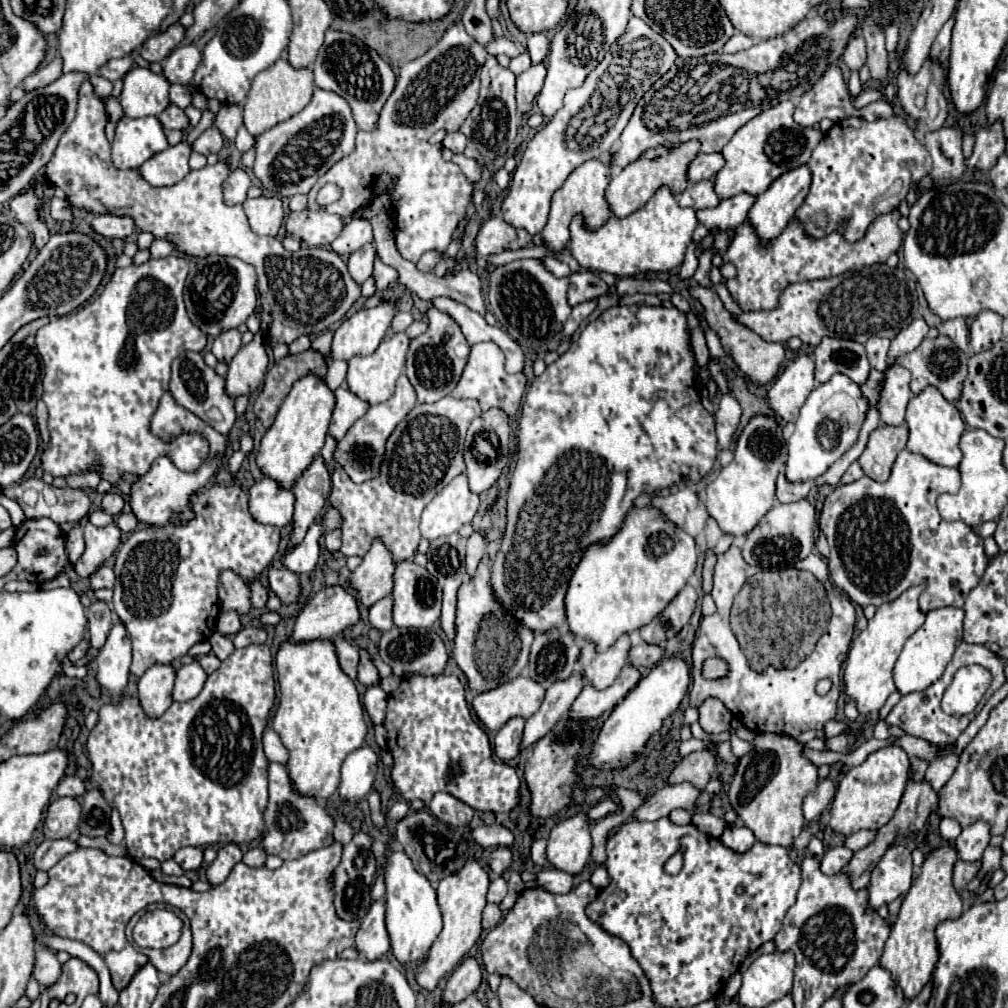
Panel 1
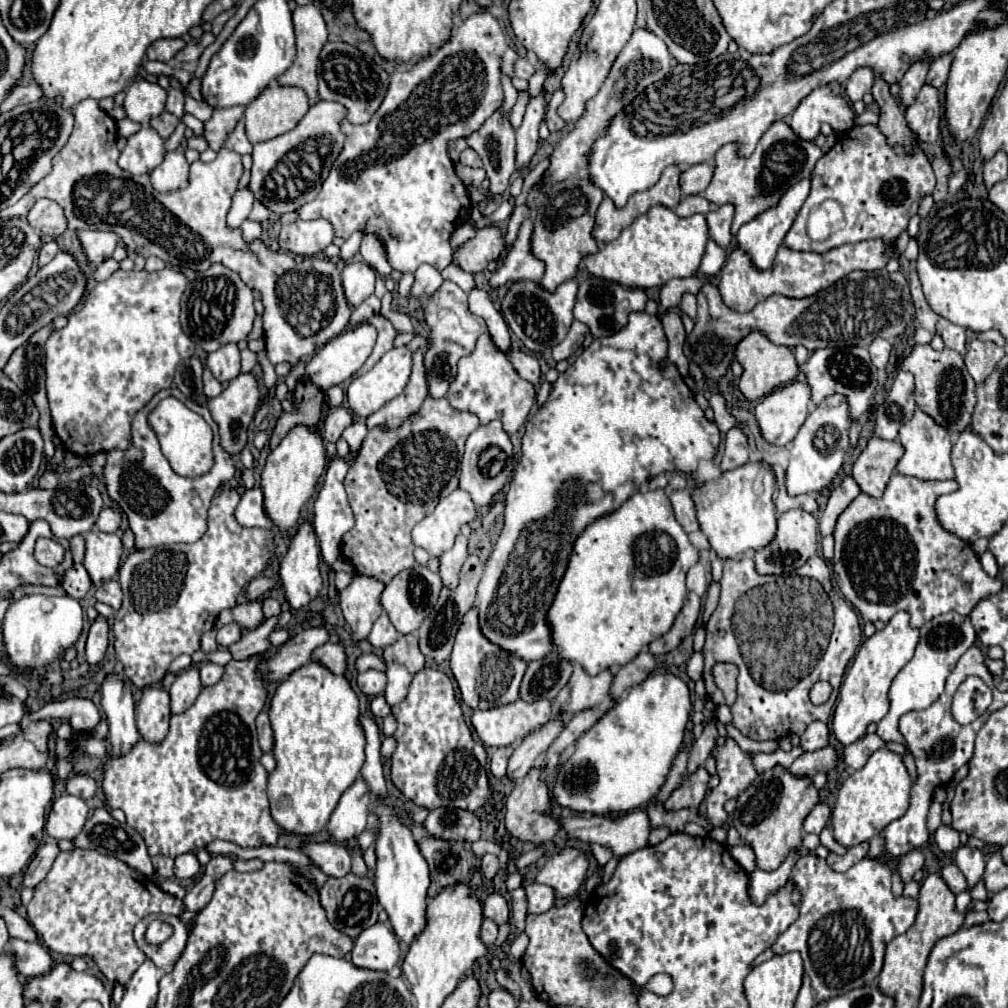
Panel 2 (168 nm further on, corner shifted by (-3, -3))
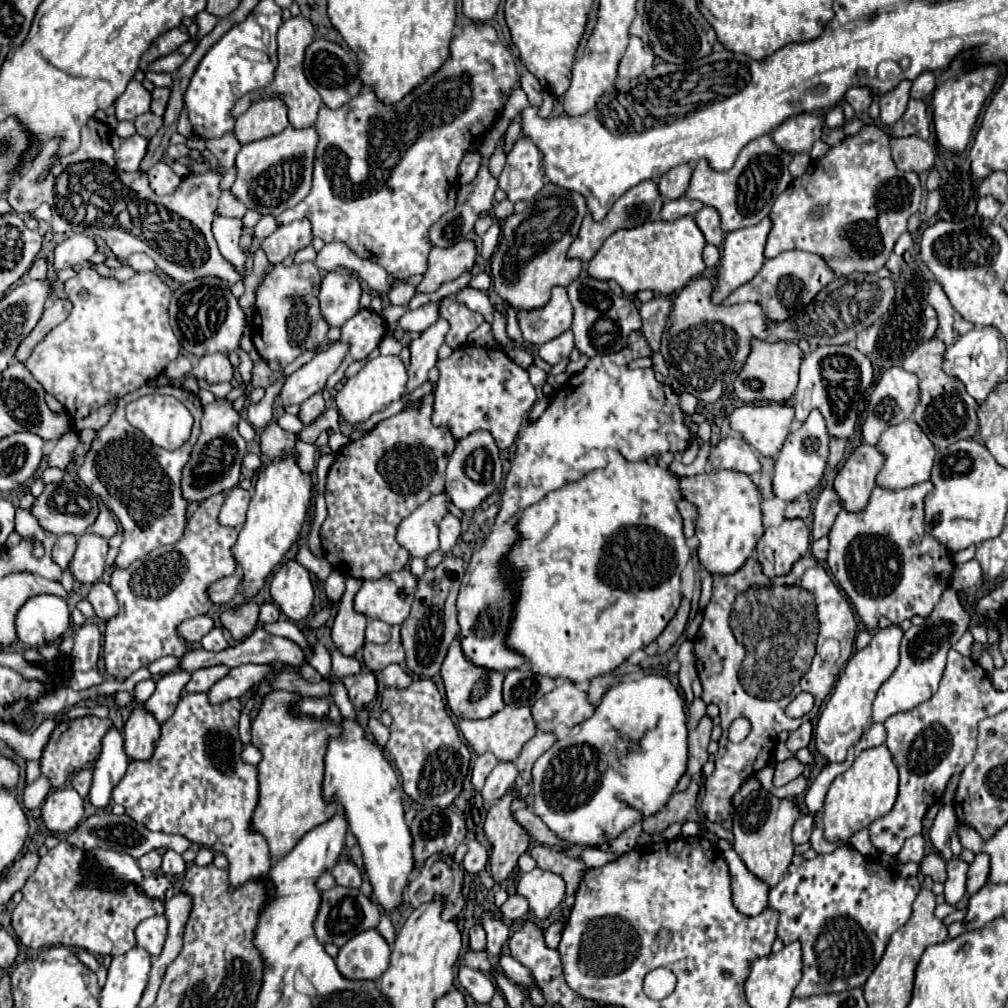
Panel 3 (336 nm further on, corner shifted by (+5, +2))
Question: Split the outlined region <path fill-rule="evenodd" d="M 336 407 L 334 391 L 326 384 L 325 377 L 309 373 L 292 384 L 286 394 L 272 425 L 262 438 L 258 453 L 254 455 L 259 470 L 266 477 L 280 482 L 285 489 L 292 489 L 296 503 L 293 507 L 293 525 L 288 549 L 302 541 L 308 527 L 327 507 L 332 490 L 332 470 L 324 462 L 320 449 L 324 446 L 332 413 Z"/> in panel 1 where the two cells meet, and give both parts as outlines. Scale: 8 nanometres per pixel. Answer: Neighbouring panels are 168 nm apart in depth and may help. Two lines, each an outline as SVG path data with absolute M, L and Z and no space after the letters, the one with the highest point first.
M309 373L296 380L278 408L272 425L264 434L258 453L254 455L259 470L266 477L280 482L283 488L292 489L297 478L308 469L312 459L324 446L335 407L334 391L326 384L325 377Z
M317 454L308 469L304 470L295 485L292 485L296 503L293 507L293 525L288 549L302 541L308 527L321 510L327 507L328 496L332 490L332 470L326 464L321 454Z

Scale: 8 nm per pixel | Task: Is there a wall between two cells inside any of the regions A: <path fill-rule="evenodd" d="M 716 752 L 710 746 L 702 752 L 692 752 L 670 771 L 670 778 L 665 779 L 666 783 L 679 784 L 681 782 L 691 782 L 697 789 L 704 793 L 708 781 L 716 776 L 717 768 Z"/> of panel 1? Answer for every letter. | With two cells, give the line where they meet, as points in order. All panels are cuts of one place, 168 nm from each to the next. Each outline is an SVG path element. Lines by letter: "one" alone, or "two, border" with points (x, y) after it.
A: one

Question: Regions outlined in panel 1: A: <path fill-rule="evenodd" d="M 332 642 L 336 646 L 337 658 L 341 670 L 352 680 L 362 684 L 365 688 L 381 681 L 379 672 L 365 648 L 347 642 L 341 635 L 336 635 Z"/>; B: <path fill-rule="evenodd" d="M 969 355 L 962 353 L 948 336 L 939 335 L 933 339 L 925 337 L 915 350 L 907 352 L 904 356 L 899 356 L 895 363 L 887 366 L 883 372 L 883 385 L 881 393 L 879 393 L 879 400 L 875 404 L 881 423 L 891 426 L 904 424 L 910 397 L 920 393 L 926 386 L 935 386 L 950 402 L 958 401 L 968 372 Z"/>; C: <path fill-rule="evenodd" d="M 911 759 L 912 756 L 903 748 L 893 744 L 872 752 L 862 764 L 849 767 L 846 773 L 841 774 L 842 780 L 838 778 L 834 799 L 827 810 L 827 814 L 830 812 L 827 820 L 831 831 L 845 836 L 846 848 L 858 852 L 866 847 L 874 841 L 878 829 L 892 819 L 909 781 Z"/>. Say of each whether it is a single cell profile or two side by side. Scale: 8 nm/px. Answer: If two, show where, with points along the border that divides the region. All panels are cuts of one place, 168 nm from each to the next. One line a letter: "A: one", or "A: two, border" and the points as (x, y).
A: two, border (360, 648), (358, 650), (358, 665), (356, 669), (357, 681)
B: two, border (895, 363), (899, 363), (908, 371), (910, 375), (909, 388), (913, 394)
C: two, border (877, 830), (860, 829), (845, 837)

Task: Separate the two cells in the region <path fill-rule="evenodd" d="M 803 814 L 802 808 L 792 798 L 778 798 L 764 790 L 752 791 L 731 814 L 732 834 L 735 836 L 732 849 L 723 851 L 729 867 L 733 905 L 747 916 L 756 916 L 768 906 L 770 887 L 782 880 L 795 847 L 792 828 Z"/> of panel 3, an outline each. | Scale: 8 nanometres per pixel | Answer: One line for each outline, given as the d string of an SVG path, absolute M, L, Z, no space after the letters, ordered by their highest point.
M764 790L752 791L731 814L732 834L735 836L732 849L743 860L747 869L769 887L776 886L782 880L792 863L796 847L792 839L792 828L802 814L802 808L795 799L778 798Z
M733 849L722 852L729 867L733 905L747 916L756 916L768 906L770 887L751 873Z

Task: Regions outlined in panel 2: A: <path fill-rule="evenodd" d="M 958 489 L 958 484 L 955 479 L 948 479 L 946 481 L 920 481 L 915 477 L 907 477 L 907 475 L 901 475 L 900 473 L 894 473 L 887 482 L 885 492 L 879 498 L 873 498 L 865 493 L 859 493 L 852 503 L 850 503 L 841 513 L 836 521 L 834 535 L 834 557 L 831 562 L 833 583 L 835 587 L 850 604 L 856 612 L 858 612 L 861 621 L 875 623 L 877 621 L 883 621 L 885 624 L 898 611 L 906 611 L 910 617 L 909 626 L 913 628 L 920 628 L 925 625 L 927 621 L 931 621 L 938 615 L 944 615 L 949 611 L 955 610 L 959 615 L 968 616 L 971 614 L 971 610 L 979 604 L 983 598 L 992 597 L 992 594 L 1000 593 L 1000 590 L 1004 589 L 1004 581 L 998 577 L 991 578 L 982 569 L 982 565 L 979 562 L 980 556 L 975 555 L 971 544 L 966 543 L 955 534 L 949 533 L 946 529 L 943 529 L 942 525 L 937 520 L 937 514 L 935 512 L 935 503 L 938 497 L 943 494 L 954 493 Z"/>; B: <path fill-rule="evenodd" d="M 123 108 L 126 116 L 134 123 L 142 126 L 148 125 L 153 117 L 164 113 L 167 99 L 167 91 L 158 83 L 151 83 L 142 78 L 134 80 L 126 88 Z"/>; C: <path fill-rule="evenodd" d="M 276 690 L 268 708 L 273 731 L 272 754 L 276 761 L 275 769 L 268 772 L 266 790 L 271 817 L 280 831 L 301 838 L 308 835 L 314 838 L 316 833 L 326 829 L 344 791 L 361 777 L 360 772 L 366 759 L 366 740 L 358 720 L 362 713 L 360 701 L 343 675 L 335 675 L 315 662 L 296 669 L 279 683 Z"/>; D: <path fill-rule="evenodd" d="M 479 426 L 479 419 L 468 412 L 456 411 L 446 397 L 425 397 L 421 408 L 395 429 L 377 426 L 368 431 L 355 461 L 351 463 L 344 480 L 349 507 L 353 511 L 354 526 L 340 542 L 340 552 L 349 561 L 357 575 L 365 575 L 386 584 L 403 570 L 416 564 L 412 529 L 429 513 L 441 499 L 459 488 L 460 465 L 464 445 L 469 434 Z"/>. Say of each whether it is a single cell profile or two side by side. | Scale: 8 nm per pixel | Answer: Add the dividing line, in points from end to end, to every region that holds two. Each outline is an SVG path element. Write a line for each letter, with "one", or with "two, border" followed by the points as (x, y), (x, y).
A: one
B: one
C: one
D: one

